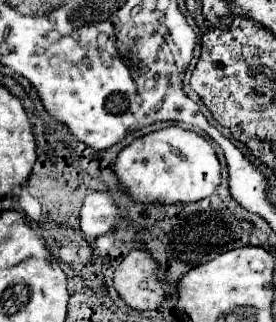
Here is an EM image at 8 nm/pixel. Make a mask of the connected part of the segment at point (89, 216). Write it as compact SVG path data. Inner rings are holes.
M90 193L80 211L80 229L84 235L96 239L104 233L108 233L112 227L116 227L116 221L120 217L120 209L114 205L112 195L106 193Z

